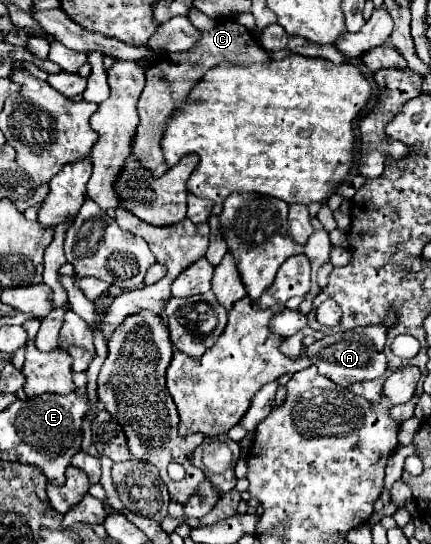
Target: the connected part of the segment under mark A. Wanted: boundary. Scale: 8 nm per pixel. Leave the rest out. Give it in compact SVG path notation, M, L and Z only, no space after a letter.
M387 323L383 325L369 325L369 327L355 327L351 331L327 335L321 341L315 341L313 345L305 347L305 355L311 355L315 359L315 367L321 375L329 377L337 385L349 387L351 383L365 381L365 379L377 379L387 371L387 359L383 353L385 347L385 335L387 335Z

